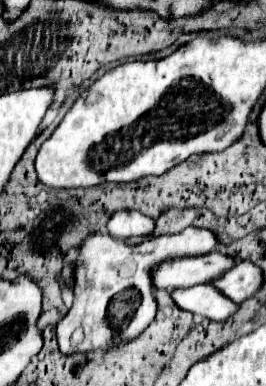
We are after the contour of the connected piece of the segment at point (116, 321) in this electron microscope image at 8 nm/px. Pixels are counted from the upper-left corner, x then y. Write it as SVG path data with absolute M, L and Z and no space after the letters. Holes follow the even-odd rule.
M186 228L172 236L158 236L140 244L126 244L114 240L108 232L100 232L84 242L76 258L76 286L74 306L58 324L58 344L64 354L106 350L110 344L120 346L140 336L156 316L156 298L152 272L158 264L174 258L204 256L224 244L214 232L204 228ZM102 300L102 308L100 308Z

